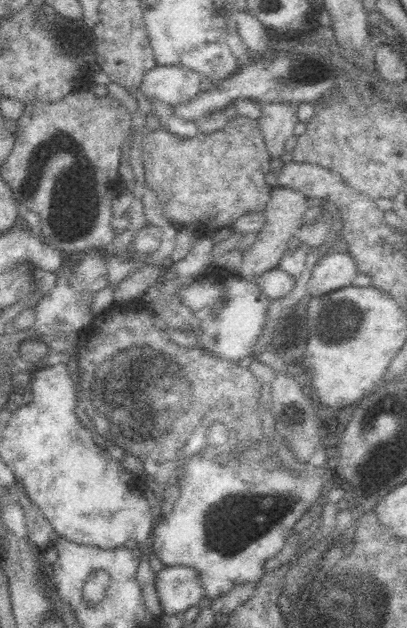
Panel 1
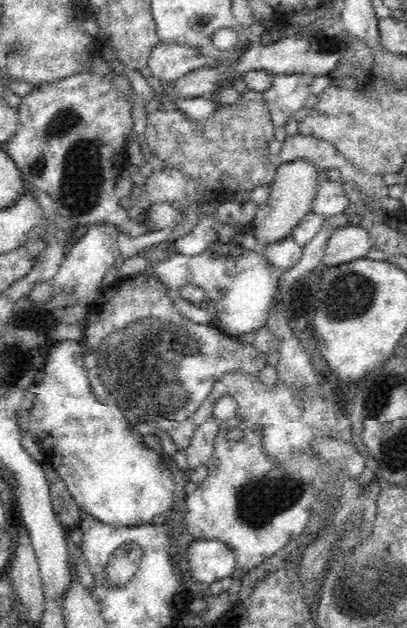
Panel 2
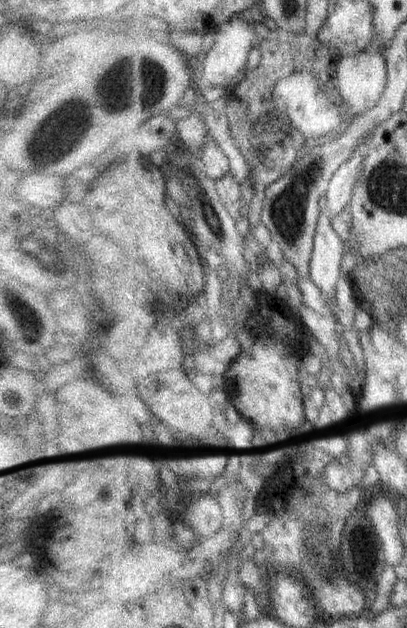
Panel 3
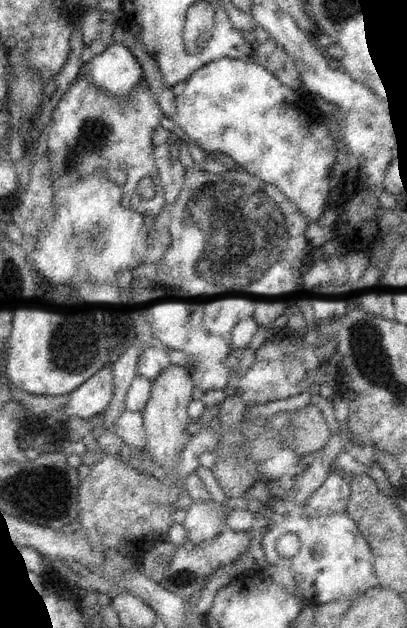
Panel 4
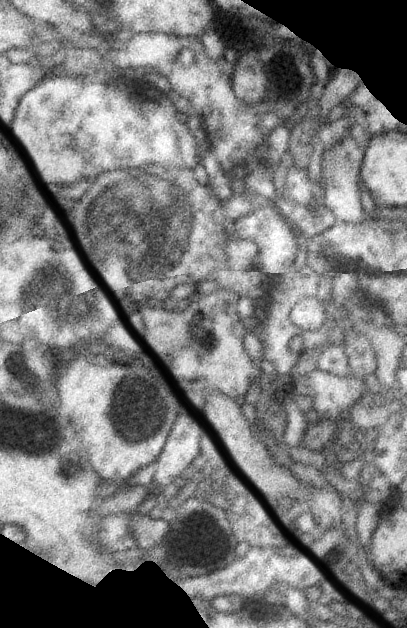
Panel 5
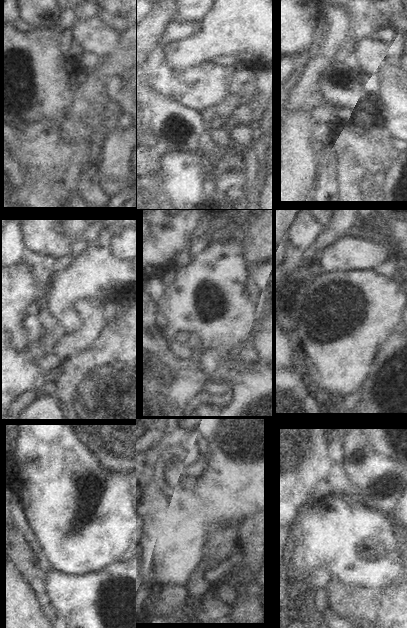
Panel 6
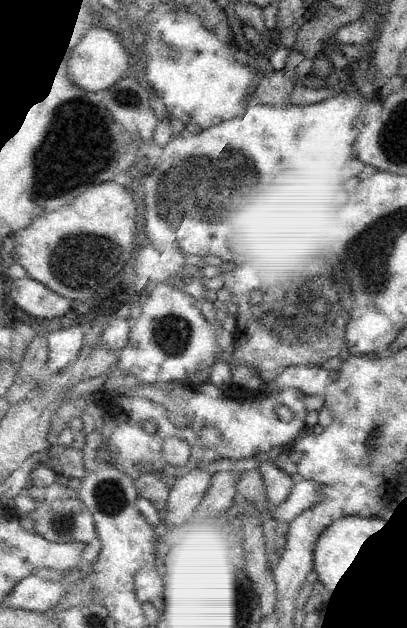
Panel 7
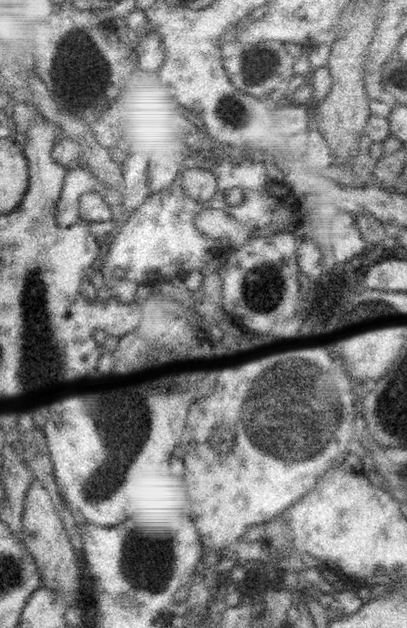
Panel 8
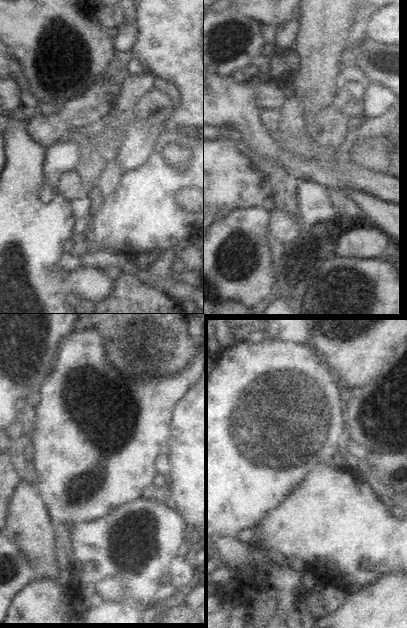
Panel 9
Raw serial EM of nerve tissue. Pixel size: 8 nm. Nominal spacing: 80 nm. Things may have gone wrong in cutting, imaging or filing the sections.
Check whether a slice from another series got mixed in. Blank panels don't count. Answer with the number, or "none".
3

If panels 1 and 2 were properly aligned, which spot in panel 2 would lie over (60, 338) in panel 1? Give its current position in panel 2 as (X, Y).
(69, 314)

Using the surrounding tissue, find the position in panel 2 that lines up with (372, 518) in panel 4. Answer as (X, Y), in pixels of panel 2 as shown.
(136, 31)

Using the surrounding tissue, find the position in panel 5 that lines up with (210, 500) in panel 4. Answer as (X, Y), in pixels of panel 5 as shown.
(315, 471)

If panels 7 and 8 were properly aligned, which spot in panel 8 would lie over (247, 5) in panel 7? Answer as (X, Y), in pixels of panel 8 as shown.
(348, 612)

